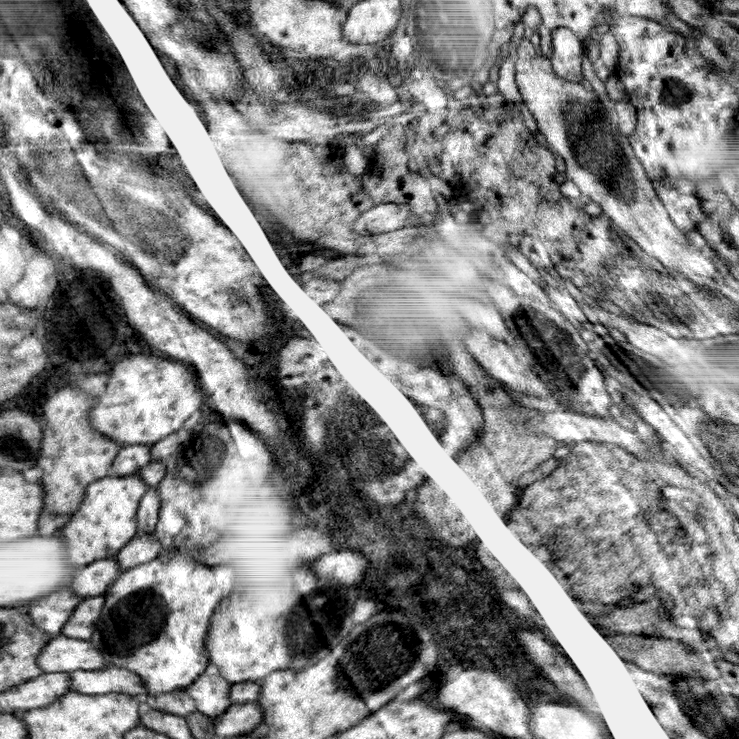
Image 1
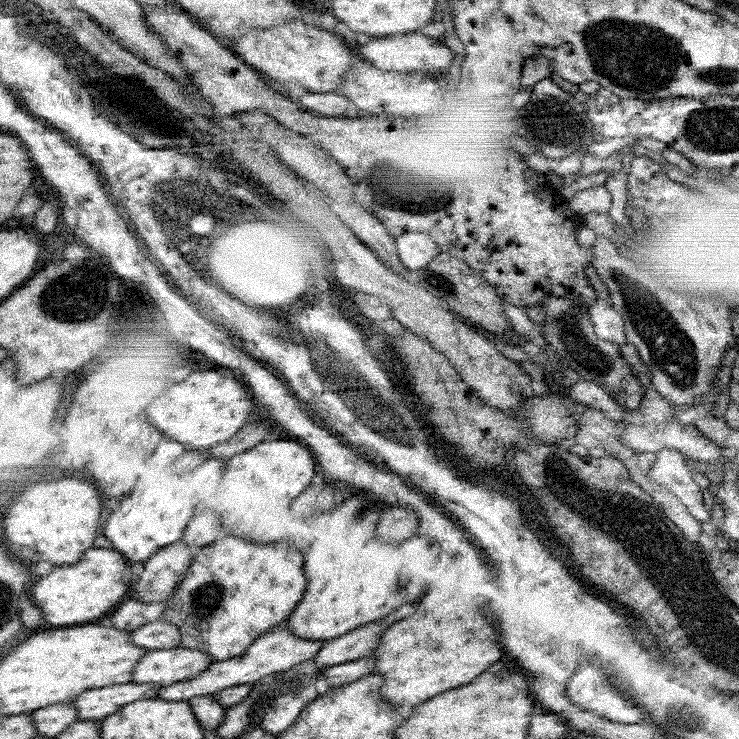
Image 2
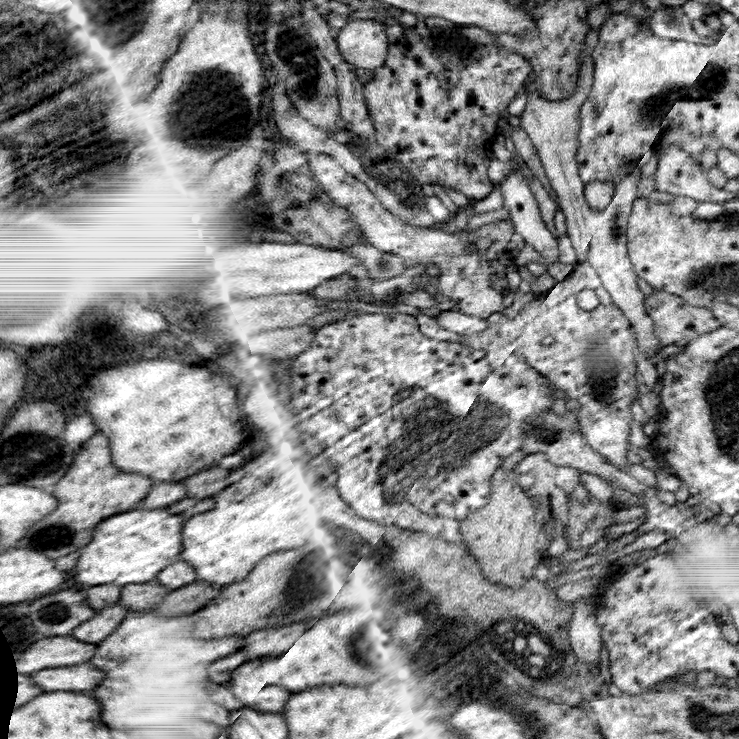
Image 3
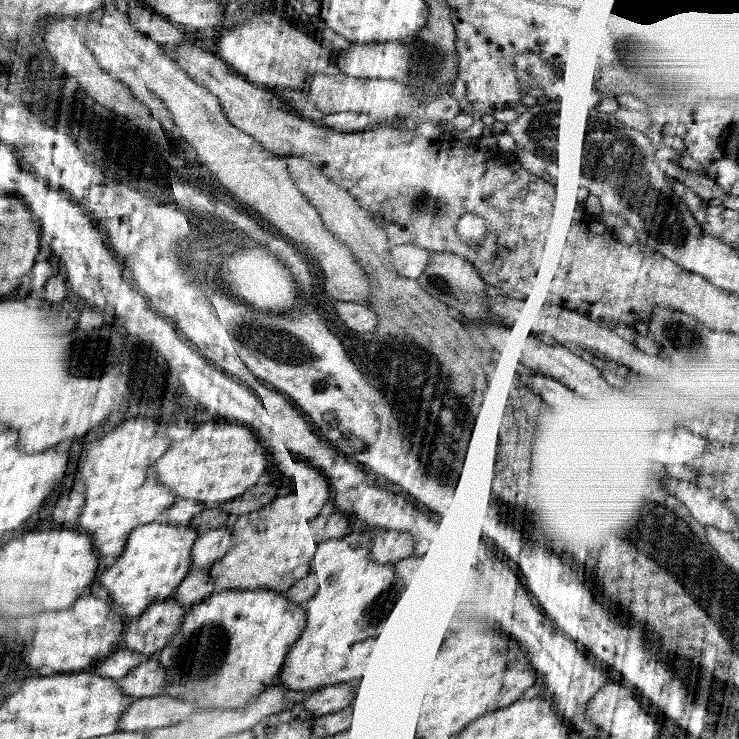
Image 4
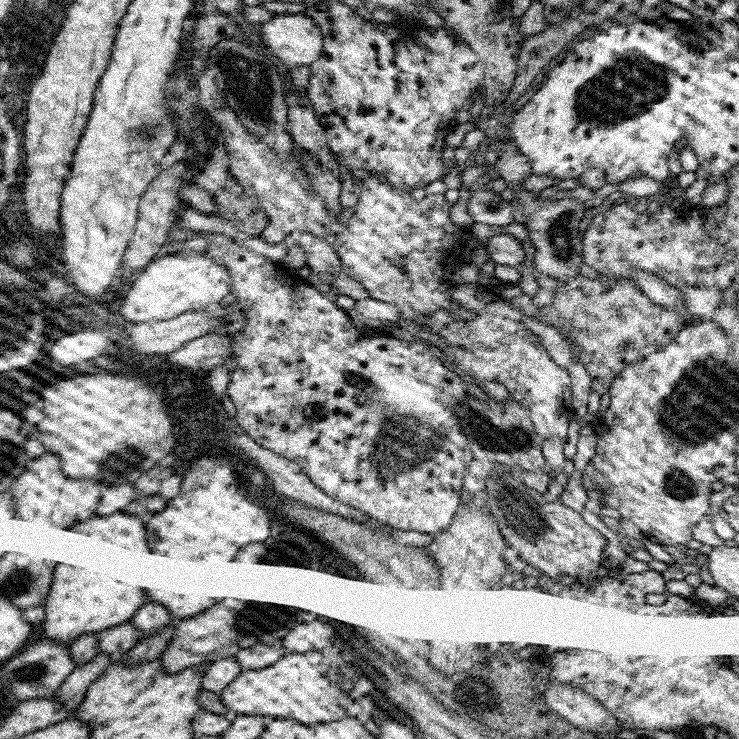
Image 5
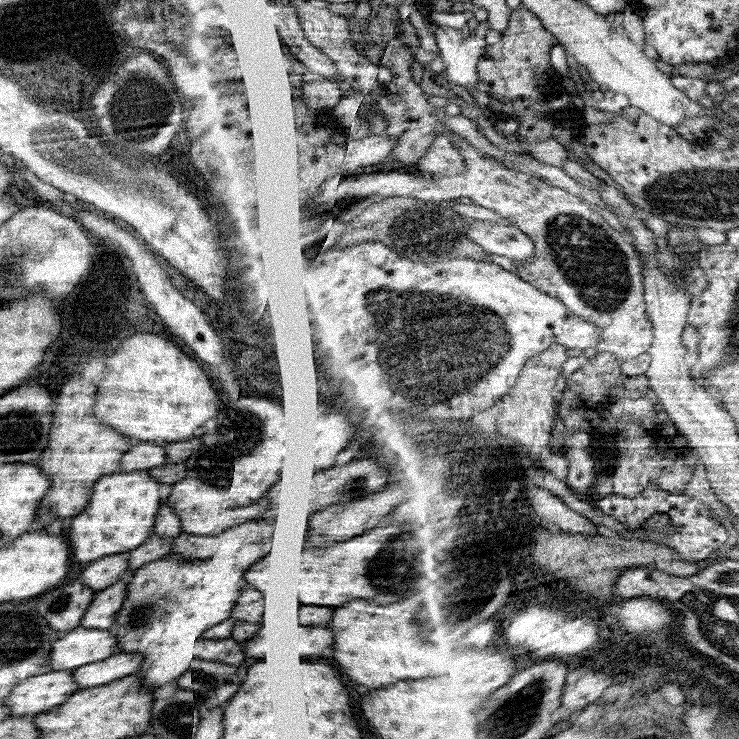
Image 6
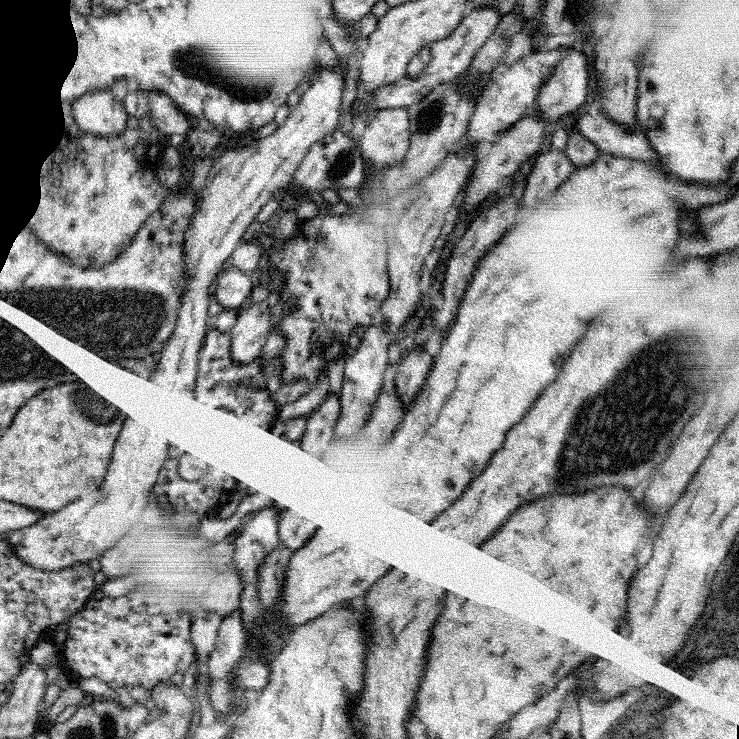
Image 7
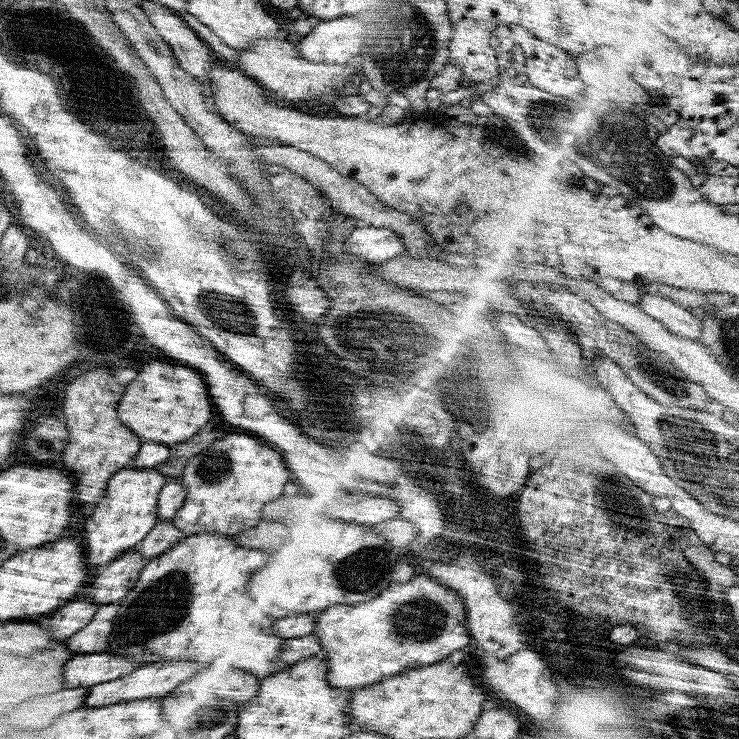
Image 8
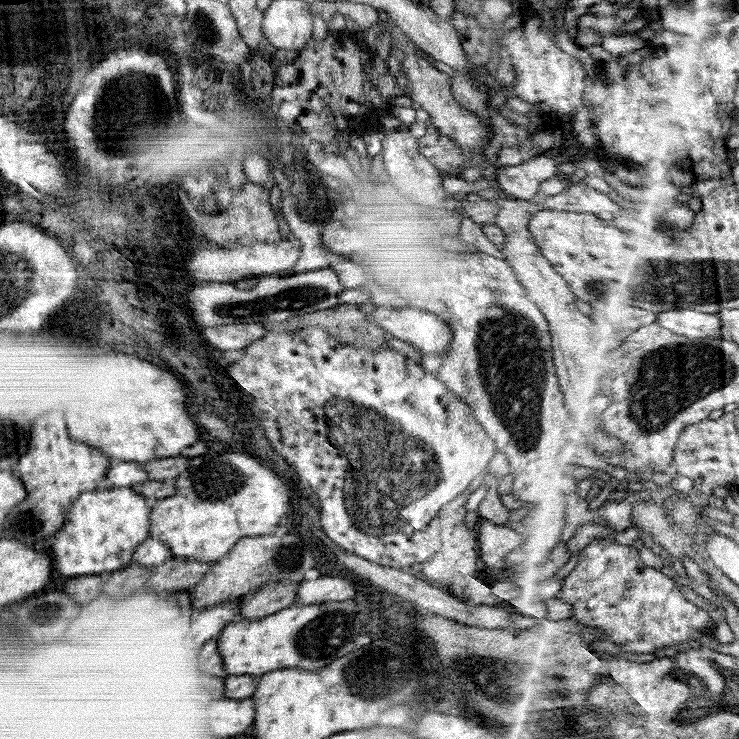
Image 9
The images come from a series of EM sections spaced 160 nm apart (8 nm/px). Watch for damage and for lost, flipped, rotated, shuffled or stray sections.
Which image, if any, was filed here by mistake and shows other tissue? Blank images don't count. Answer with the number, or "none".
7

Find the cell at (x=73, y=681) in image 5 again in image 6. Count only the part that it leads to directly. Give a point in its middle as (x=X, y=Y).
(x=108, y=601)

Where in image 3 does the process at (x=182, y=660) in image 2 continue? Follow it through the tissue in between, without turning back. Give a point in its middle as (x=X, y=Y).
(x=55, y=652)

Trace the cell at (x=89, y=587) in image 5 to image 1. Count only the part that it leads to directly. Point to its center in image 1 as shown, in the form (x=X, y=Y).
(x=109, y=519)

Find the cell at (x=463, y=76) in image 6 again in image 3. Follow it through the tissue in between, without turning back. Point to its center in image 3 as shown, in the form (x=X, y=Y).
(x=519, y=201)

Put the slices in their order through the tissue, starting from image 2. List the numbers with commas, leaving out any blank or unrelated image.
2, 4, 8, 1, 6, 9, 3, 5

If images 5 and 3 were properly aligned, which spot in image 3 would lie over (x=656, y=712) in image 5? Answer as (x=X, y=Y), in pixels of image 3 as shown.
(x=652, y=683)

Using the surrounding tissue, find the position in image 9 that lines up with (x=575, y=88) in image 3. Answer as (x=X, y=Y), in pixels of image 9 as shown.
(x=481, y=93)

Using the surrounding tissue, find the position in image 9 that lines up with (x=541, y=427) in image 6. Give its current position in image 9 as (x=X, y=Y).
(x=461, y=544)

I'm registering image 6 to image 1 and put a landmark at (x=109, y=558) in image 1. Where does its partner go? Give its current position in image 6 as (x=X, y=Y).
(x=134, y=544)

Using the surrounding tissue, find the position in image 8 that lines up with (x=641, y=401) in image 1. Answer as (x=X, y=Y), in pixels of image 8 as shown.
(x=625, y=393)

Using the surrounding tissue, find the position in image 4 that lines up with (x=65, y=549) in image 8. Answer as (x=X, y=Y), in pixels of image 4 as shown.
(x=80, y=609)

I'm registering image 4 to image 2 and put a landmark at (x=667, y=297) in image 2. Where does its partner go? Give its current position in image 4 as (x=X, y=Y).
(x=695, y=306)

